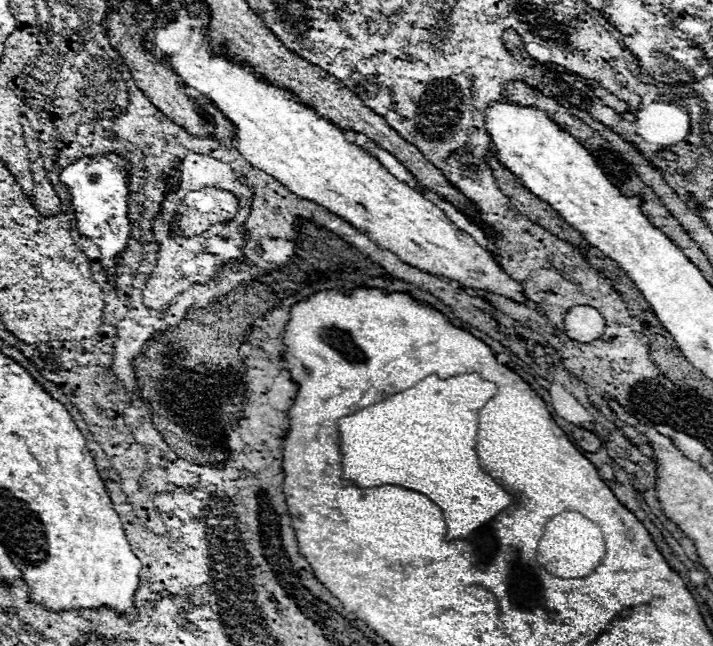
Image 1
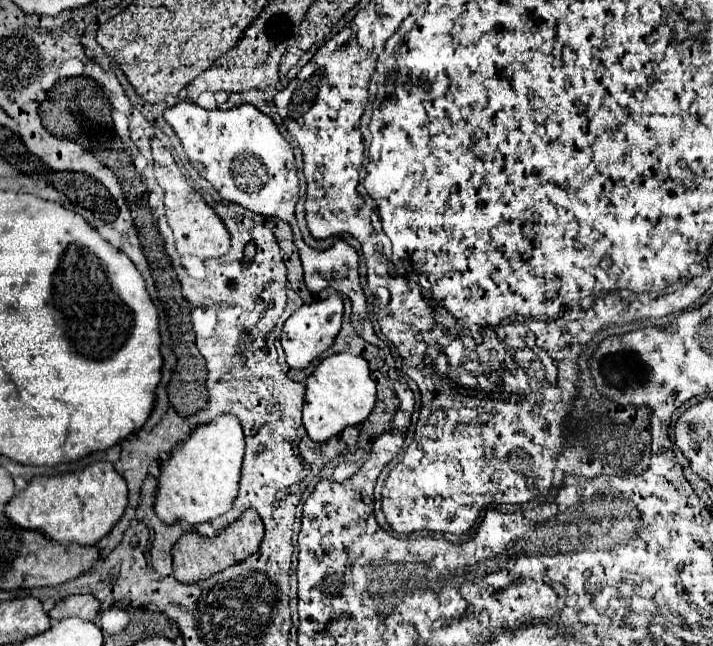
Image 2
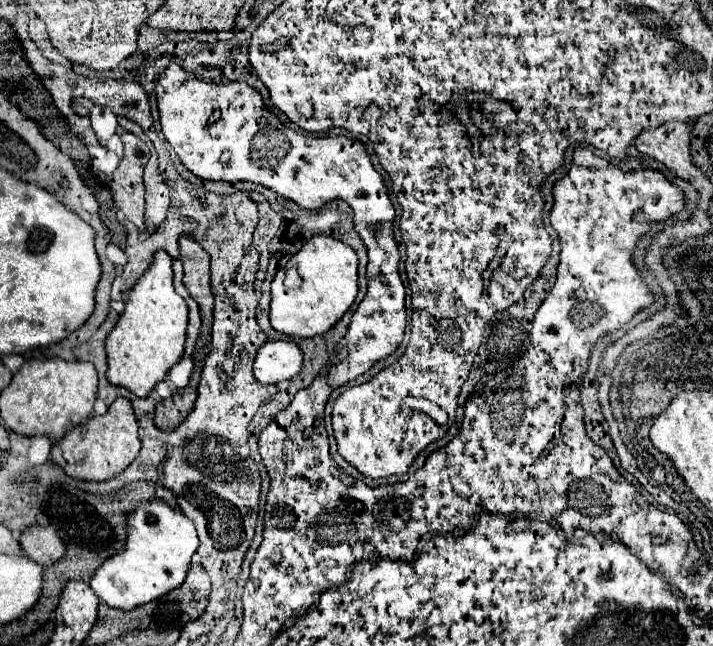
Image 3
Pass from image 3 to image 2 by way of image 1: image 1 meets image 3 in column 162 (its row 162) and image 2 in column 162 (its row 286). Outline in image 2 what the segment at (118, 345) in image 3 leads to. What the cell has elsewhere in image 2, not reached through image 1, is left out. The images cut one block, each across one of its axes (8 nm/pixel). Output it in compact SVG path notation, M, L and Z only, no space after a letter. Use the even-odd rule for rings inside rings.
M222 414L210 424L198 426L188 442L178 444L162 462L154 510L164 524L186 520L196 526L226 514L236 496L244 458L244 434L236 416Z

